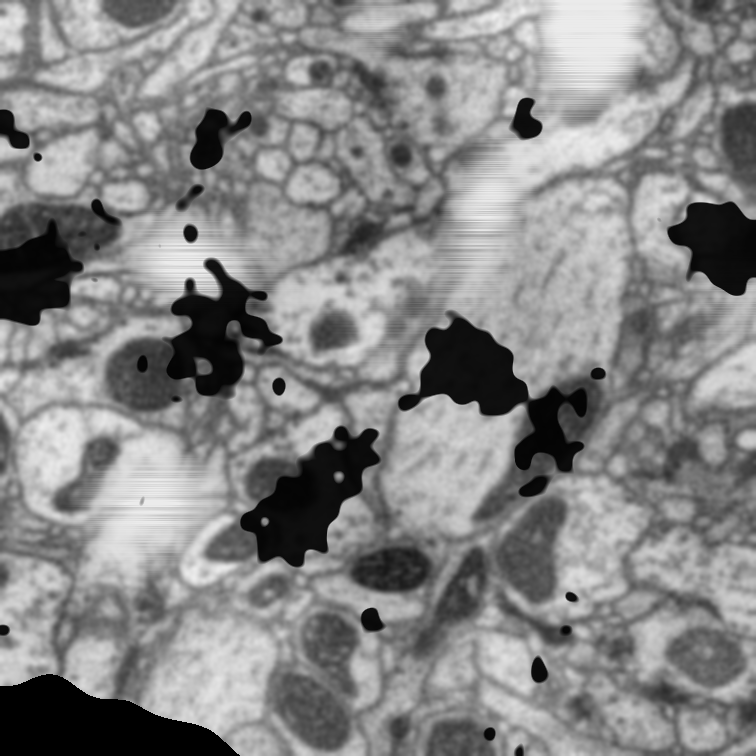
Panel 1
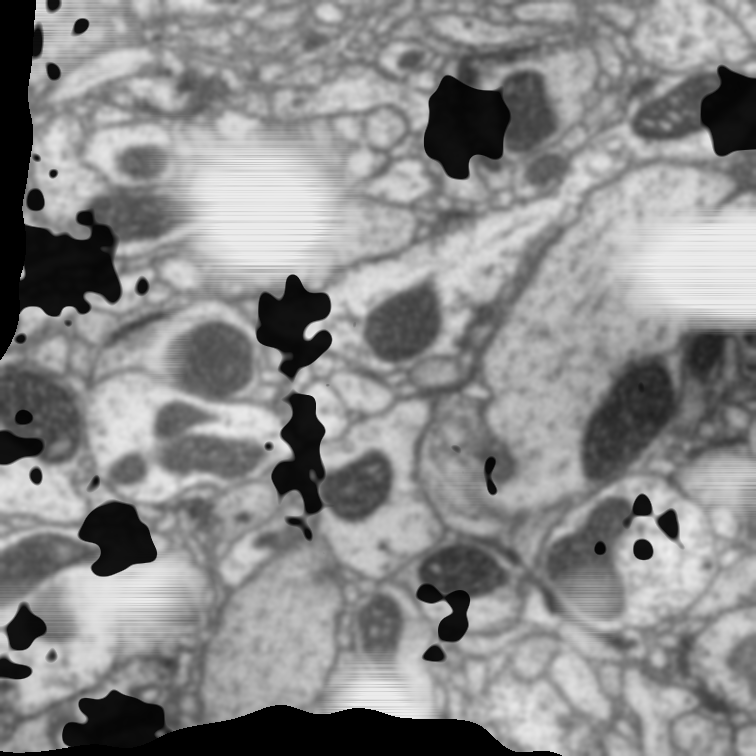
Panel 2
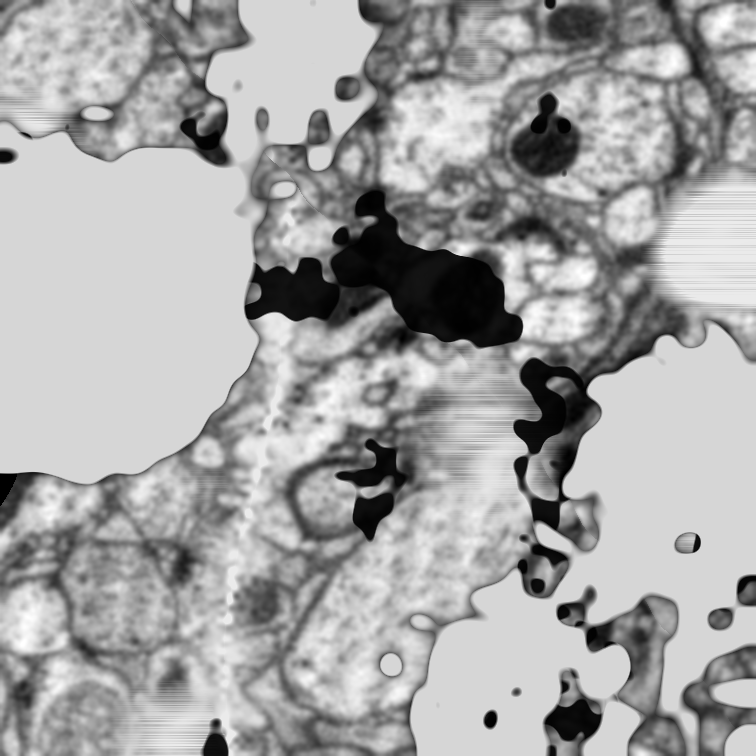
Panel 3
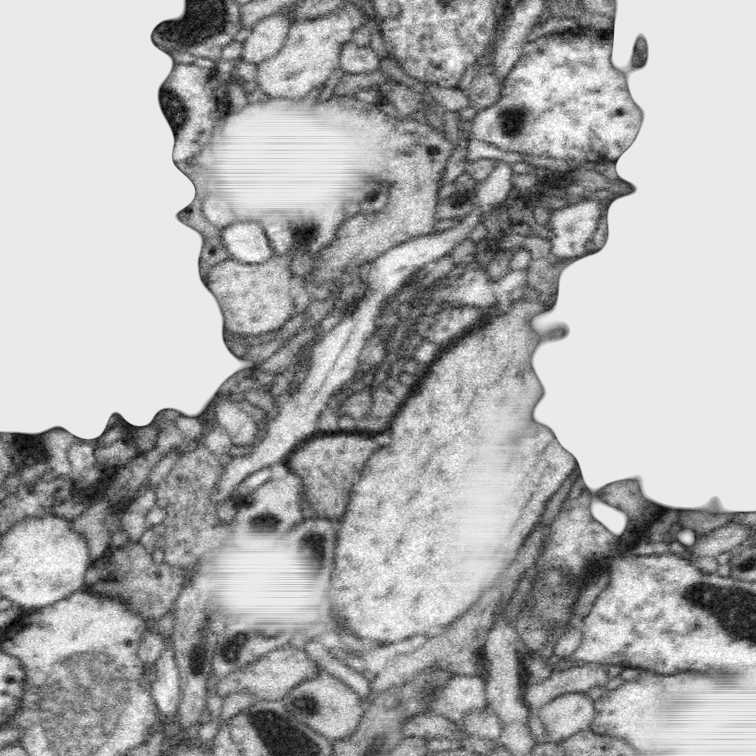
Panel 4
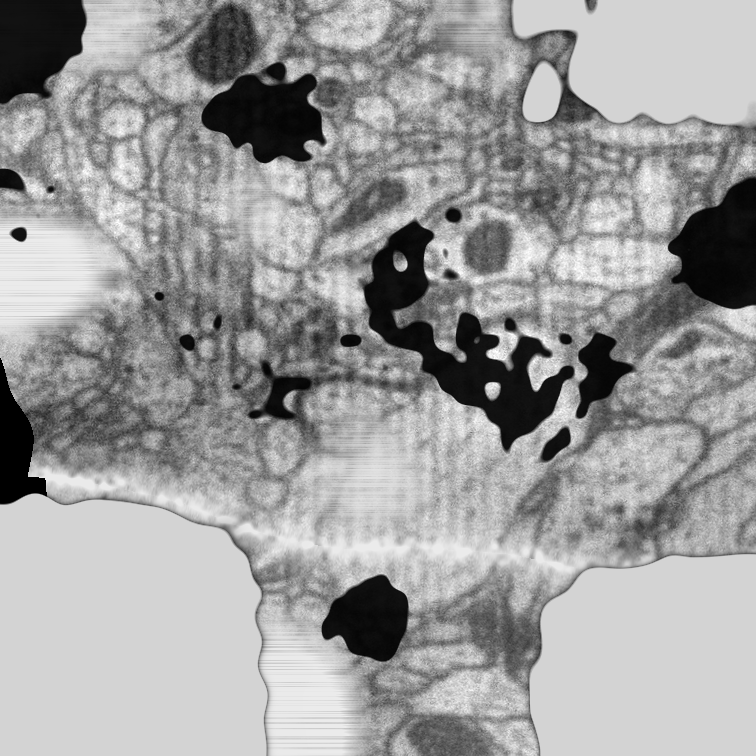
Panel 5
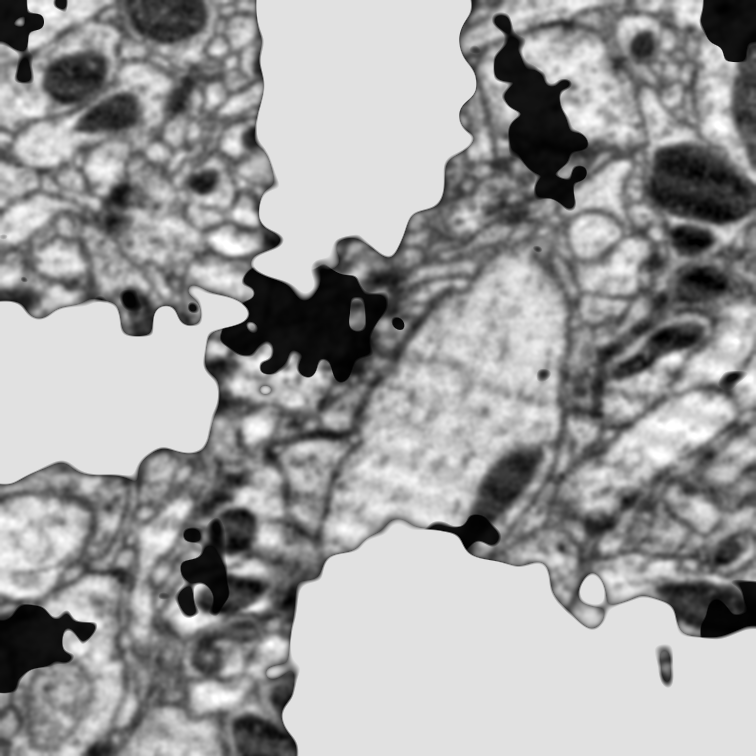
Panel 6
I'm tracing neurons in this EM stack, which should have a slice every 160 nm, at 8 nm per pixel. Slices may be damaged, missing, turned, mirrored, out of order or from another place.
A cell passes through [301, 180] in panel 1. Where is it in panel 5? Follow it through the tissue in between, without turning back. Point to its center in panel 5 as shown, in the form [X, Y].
[287, 180]

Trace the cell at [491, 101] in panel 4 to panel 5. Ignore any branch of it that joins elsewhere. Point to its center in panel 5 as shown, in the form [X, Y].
[546, 53]

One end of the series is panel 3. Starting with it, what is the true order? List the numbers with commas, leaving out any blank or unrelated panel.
3, 5, 4, 6, 1, 2

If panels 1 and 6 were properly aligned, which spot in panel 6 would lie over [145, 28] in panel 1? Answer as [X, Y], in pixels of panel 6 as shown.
[82, 95]

